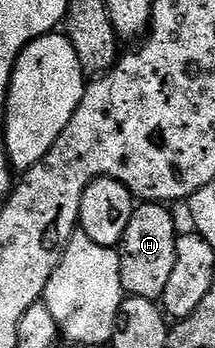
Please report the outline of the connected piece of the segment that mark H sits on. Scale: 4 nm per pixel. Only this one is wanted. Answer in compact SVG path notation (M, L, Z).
M140 203L124 223L124 234L118 246L120 274L125 294L159 302L166 291L166 282L174 272L178 228L167 204Z

